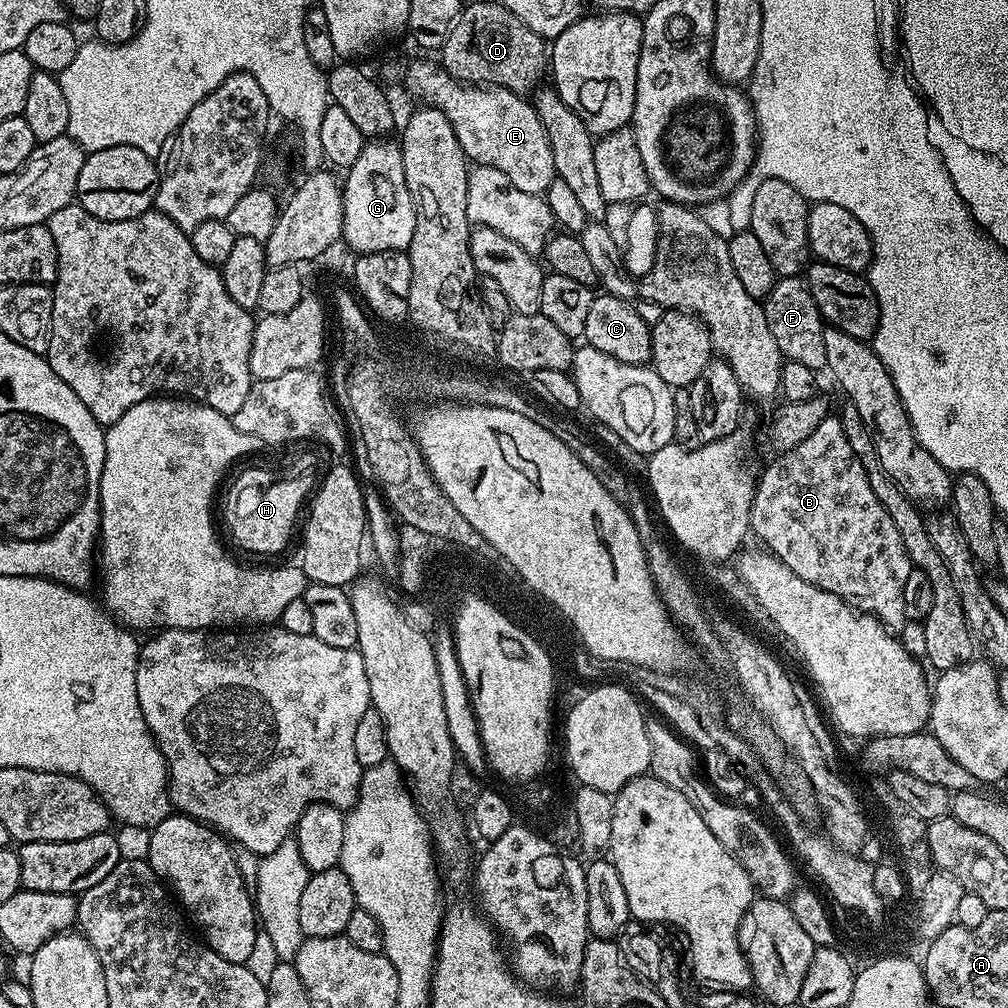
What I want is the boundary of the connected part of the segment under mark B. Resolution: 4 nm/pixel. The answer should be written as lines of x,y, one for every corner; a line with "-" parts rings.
828,415
818,422
810,438
798,442
798,446
777,455
775,459
764,473
759,473
756,481
751,535
757,536
767,551
790,566
798,578
876,617
889,630
901,629
908,622
902,590
906,586
906,577
914,567
914,560
908,557
904,549
907,548
906,542
898,526
894,526
894,518
890,518
878,498
874,498
874,490
870,490
870,478
866,478
866,470
862,470
858,454
854,454
850,441
846,439
846,430
842,430
839,415

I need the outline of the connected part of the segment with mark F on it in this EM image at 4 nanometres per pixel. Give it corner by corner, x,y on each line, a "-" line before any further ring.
800,276
779,277
764,297
762,307
770,326
770,334
774,334
774,342
778,342
778,350
784,360
802,362
802,366
810,366
814,370
827,369
824,337
826,325
807,283

